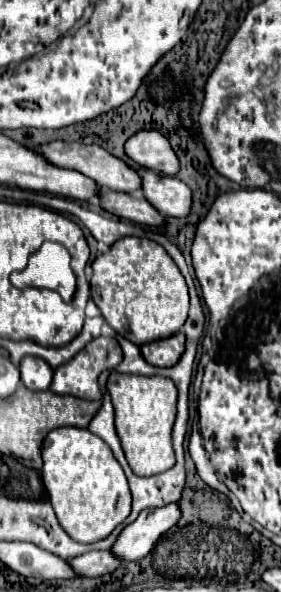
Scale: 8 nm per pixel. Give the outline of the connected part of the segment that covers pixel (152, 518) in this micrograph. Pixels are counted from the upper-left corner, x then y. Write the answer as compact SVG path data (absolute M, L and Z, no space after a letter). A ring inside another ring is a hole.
M178 504L144 510L140 512L138 520L128 524L120 532L116 544L110 550L122 562L136 562L144 558L160 540L160 536L168 532L178 520L180 520Z

